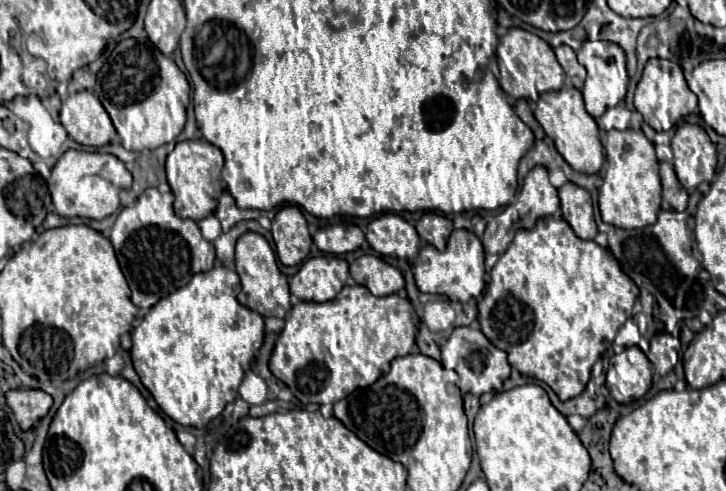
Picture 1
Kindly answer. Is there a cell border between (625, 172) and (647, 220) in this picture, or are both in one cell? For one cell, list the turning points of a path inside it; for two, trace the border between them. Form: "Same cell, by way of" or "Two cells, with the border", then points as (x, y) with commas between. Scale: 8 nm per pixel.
Same cell, by way of (644, 210)

